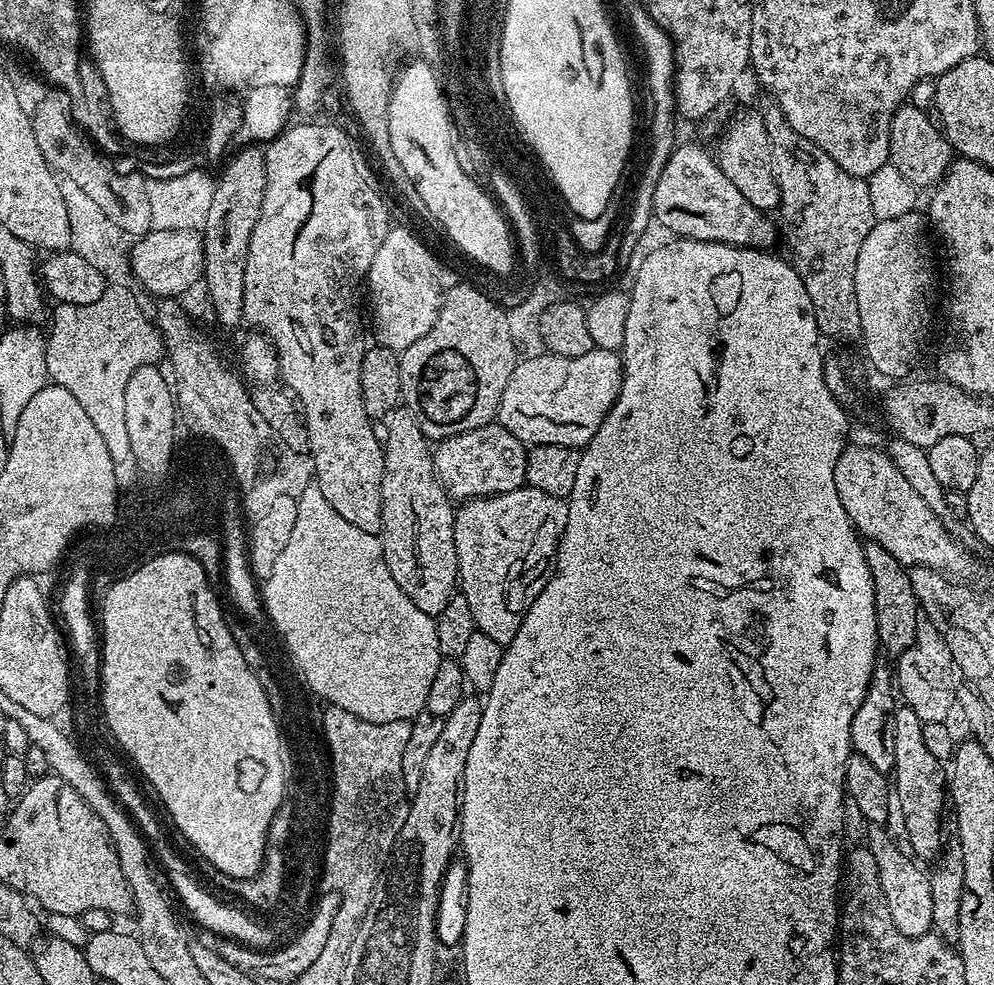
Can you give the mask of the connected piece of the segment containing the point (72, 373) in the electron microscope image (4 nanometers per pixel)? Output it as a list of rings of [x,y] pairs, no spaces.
[[[55,171],[54,174],[55,182],[58,185],[58,190],[61,191],[62,200],[66,204],[66,212],[69,215],[70,219],[70,230],[71,230],[71,242],[70,246],[71,249],[76,252],[78,255],[82,256],[82,258],[85,258],[88,263],[91,264],[91,266],[94,266],[96,269],[100,270],[101,274],[106,279],[106,293],[102,298],[98,299],[98,302],[92,302],[90,305],[70,305],[70,304],[62,304],[57,303],[55,305],[53,312],[51,309],[50,312],[50,320],[52,316],[52,329],[48,332],[48,349],[44,352],[44,364],[46,367],[48,367],[48,376],[49,381],[53,385],[56,385],[57,382],[62,382],[62,388],[64,388],[64,382],[68,382],[67,386],[70,386],[70,390],[74,388],[72,386],[72,382],[84,382],[84,384],[96,384],[96,390],[98,390],[98,394],[74,394],[74,398],[82,398],[82,402],[86,402],[86,400],[106,400],[106,404],[108,404],[108,398],[110,398],[110,402],[112,402],[112,414],[108,412],[108,408],[104,406],[104,424],[110,424],[110,416],[112,416],[112,430],[116,430],[114,432],[114,438],[112,438],[112,442],[114,444],[110,444],[110,458],[112,459],[112,463],[117,466],[123,466],[124,463],[129,463],[129,461],[132,460],[132,447],[130,446],[130,435],[128,433],[128,430],[126,430],[126,409],[125,409],[125,393],[126,393],[126,384],[130,380],[130,376],[134,374],[136,370],[138,370],[139,367],[142,367],[144,364],[156,364],[157,361],[165,355],[164,351],[164,339],[161,338],[160,332],[158,329],[156,329],[155,323],[150,319],[150,316],[147,316],[146,313],[144,313],[144,308],[142,305],[139,304],[138,301],[135,300],[134,297],[131,296],[130,293],[132,293],[135,289],[137,290],[137,281],[136,277],[134,277],[134,273],[132,272],[132,266],[130,264],[130,249],[132,249],[133,241],[131,240],[131,237],[128,235],[128,232],[122,230],[121,227],[119,227],[114,221],[105,213],[104,210],[102,210],[102,206],[98,205],[98,202],[94,201],[94,198],[90,197],[90,194],[87,194],[86,190],[82,189],[82,186],[80,183],[77,182],[76,179],[71,178],[70,174],[66,174],[65,171]]]

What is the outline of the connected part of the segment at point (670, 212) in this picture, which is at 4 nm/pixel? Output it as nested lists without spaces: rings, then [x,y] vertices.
[[[677,143],[662,169],[653,196],[652,215],[673,237],[701,240],[715,244],[732,244],[735,248],[768,250],[778,240],[778,228],[765,213],[760,212],[741,192],[734,182],[722,174],[711,151],[696,144]]]

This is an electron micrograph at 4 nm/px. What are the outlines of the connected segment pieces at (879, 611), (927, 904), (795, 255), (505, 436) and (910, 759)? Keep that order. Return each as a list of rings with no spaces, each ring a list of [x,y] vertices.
[[[872,541],[864,544],[864,557],[874,582],[875,622],[880,640],[879,647],[892,654],[892,657],[898,658],[901,653],[910,650],[910,646],[914,646],[914,638],[918,634],[918,626],[922,619],[914,586],[910,586],[909,569],[882,549],[882,546]]]
[[[880,823],[865,825],[865,845],[868,847],[877,863],[879,882],[886,897],[890,918],[902,934],[907,937],[922,937],[932,930],[932,889],[930,889],[929,873],[902,846],[894,842]]]
[[[775,102],[769,103],[762,115],[780,191],[778,228],[782,240],[792,251],[790,260],[806,286],[806,294],[810,294],[810,306],[814,306],[820,335],[859,341],[862,318],[858,314],[854,270],[858,266],[858,250],[862,250],[866,234],[870,234],[877,221],[870,203],[868,181],[863,176],[846,174],[826,150],[814,146],[810,138],[802,138],[802,134],[786,122]]]
[[[499,422],[482,426],[478,430],[470,430],[466,434],[451,436],[439,441],[432,453],[432,465],[440,485],[444,487],[453,501],[463,502],[478,496],[497,496],[506,494],[510,490],[518,490],[526,484],[526,458],[528,448],[510,430],[506,430]]]
[[[897,707],[894,714],[894,800],[897,805],[900,803],[900,812],[904,815],[904,832],[908,835],[907,847],[911,855],[917,861],[932,862],[940,855],[946,840],[940,829],[944,812],[946,816],[946,772],[940,769],[943,768],[941,761],[930,754],[922,739],[924,726],[914,710]]]

